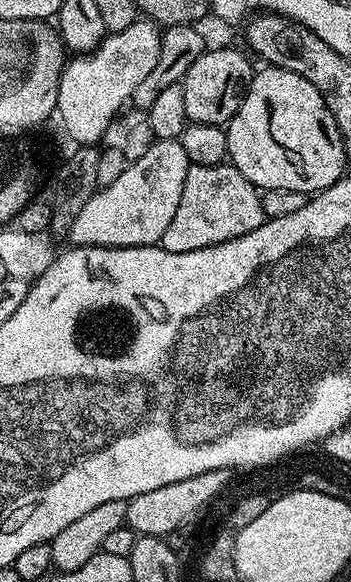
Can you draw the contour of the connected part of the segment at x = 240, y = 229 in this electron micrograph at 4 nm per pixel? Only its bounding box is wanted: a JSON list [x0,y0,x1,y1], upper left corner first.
[159,164,267,252]

